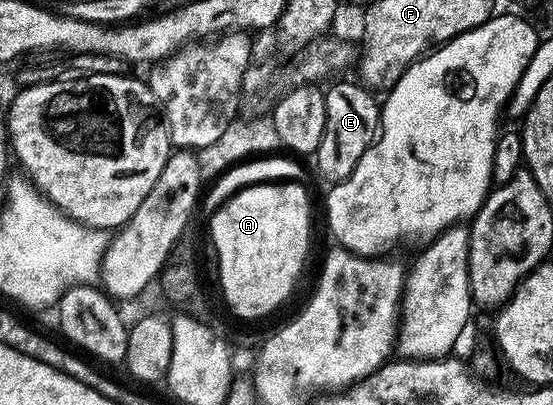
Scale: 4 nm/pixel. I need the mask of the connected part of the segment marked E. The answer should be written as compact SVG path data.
M336 83L324 91L326 101L326 125L322 133L322 141L314 156L316 167L331 181L339 181L354 173L354 165L366 153L372 140L380 130L381 104L369 88L356 83Z

